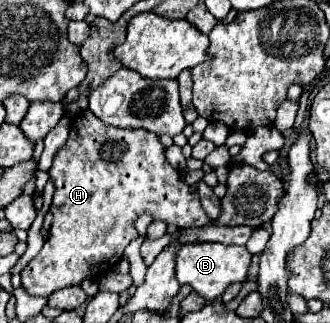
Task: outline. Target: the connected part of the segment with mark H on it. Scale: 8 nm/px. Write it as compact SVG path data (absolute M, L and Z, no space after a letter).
M90 109L78 113L72 119L70 137L66 145L56 153L48 173L56 185L56 193L50 205L50 213L54 217L50 237L46 239L42 251L20 273L22 287L28 295L34 297L50 297L54 291L80 285L84 279L98 279L98 275L110 273L114 265L122 259L122 253L128 243L136 239L134 221L142 213L150 213L156 221L174 223L180 229L204 227L210 221L200 207L196 189L188 187L182 181L182 175L168 165L158 135L146 129L120 129L104 125Z

